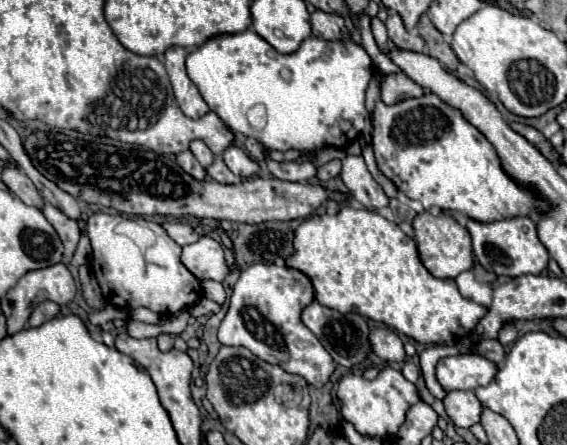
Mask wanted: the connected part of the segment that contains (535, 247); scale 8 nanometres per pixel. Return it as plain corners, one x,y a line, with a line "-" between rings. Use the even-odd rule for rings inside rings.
514,216
496,222
478,222
468,220
466,228
472,234
472,248
478,262
498,276
522,276
522,274
540,274
548,266
548,250
538,240
536,224
528,216

